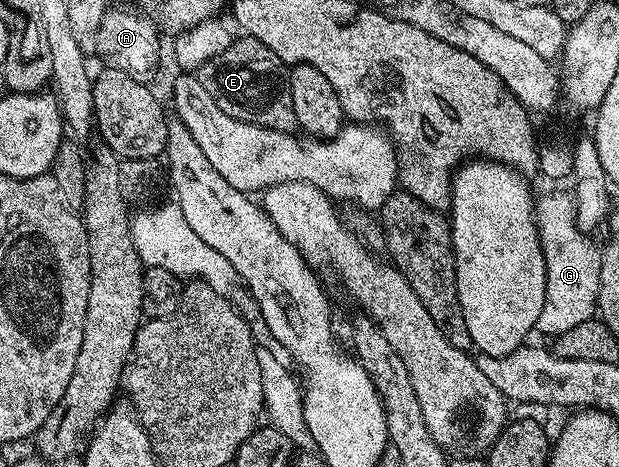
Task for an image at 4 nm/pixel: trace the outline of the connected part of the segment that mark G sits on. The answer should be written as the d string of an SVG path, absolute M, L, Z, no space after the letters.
M553 192L536 201L537 233L547 270L547 290L543 302L543 314L539 314L536 331L546 338L563 334L579 322L594 319L599 294L599 270L601 254L598 245L588 240L586 233L577 226L577 205L574 197L565 192Z

